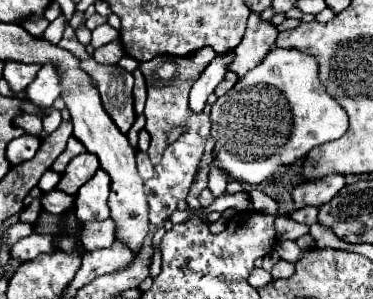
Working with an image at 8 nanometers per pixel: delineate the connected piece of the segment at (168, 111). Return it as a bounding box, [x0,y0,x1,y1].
[140,48,214,164]

